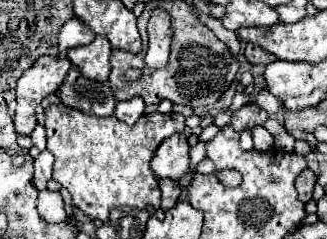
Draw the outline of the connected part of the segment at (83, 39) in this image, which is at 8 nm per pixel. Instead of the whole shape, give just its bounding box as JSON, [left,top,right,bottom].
[59,17,95,53]

